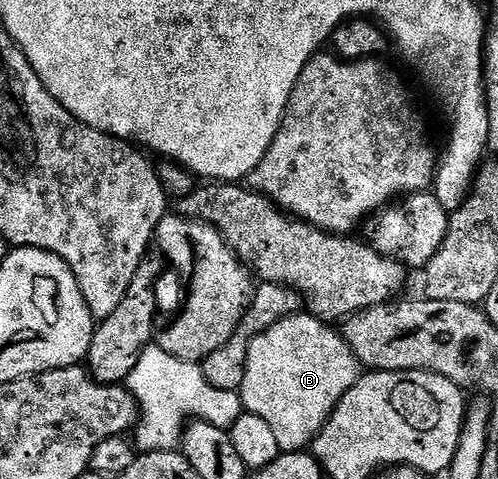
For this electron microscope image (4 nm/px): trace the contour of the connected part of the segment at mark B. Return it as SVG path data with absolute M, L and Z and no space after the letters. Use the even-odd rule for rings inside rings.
M296 314L269 326L249 346L241 389L243 406L269 422L280 453L304 451L327 425L337 402L359 380L359 359L331 328L313 315Z

